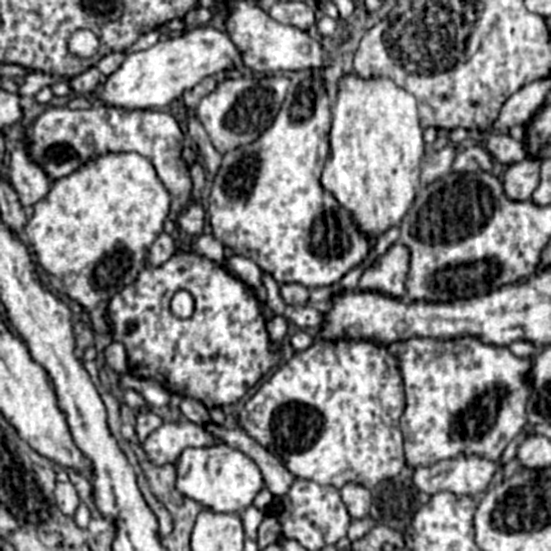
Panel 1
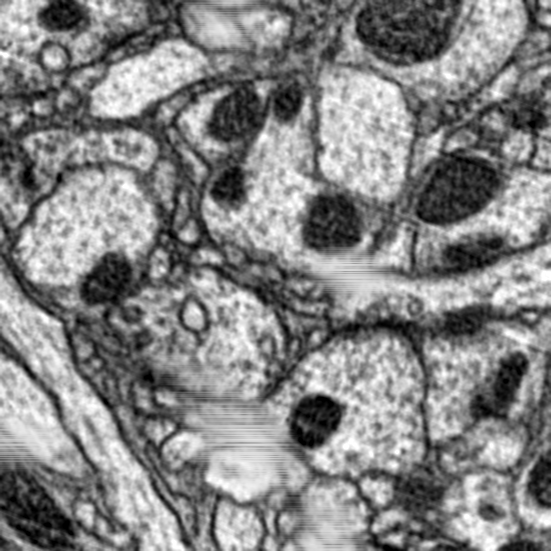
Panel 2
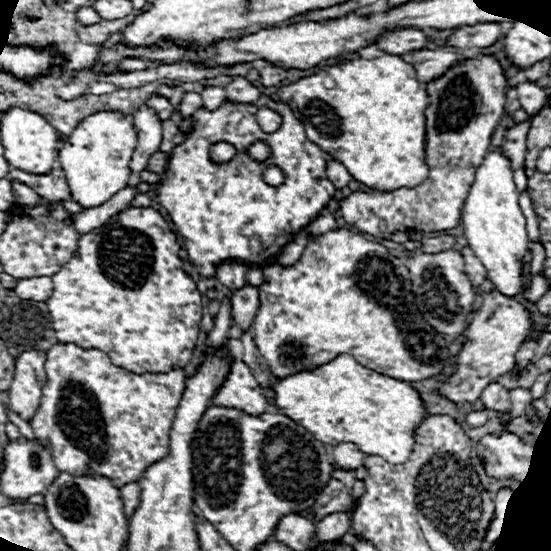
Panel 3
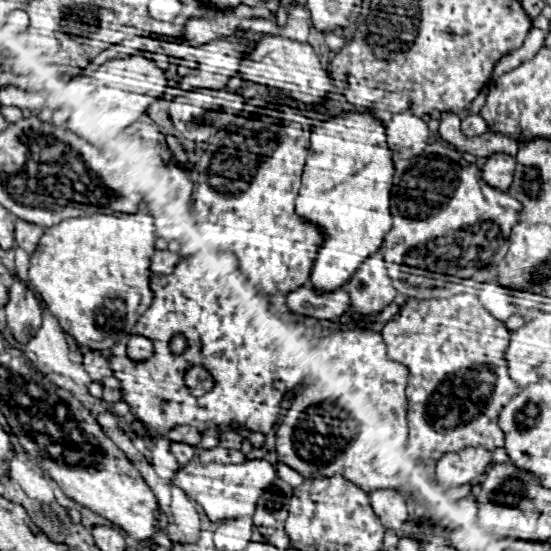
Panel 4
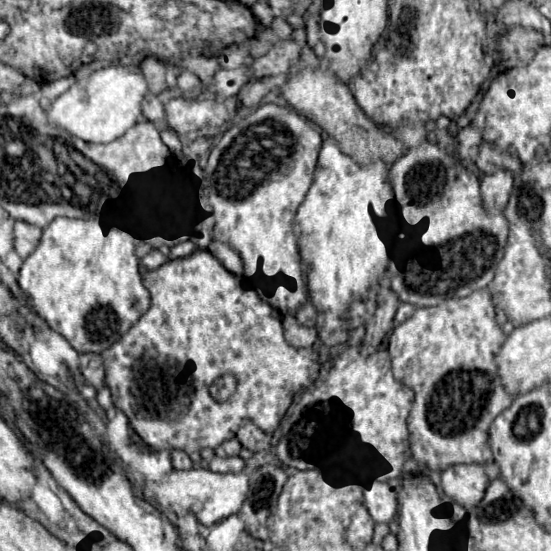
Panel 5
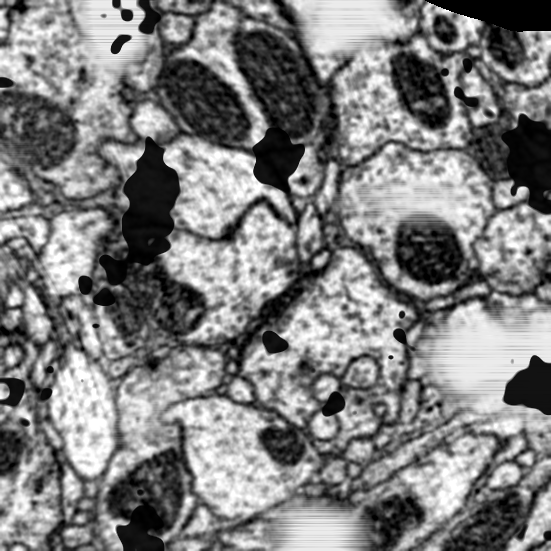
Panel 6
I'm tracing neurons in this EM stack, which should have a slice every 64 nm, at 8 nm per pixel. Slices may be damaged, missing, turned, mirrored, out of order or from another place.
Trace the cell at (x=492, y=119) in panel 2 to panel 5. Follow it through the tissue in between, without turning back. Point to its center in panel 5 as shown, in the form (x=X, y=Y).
(x=468, y=144)

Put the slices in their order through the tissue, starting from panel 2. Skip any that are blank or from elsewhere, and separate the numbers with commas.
2, 1, 3, 6, 4, 5

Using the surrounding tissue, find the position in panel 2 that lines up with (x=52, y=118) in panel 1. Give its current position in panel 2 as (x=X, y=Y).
(x=29, y=139)

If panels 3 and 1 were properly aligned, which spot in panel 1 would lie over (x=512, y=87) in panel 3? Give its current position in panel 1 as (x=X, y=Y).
(x=30, y=103)

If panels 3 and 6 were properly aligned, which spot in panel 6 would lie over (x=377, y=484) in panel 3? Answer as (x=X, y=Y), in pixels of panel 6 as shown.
(x=110, y=106)

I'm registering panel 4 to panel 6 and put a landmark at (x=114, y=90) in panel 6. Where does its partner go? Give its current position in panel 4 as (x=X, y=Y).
(x=436, y=99)

